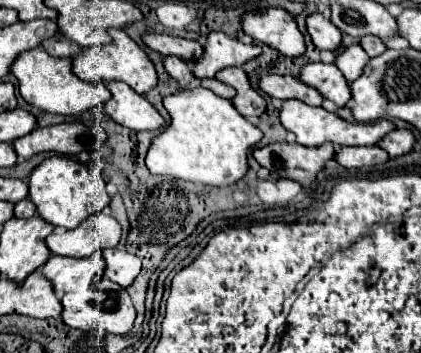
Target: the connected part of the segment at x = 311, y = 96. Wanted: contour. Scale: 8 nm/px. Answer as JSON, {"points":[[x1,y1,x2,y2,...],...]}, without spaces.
{"points":[[263,75,259,79,259,87,275,99,299,99,313,107,319,107,323,101,323,95,317,89,307,87,301,81,297,81,297,77,289,75]]}

